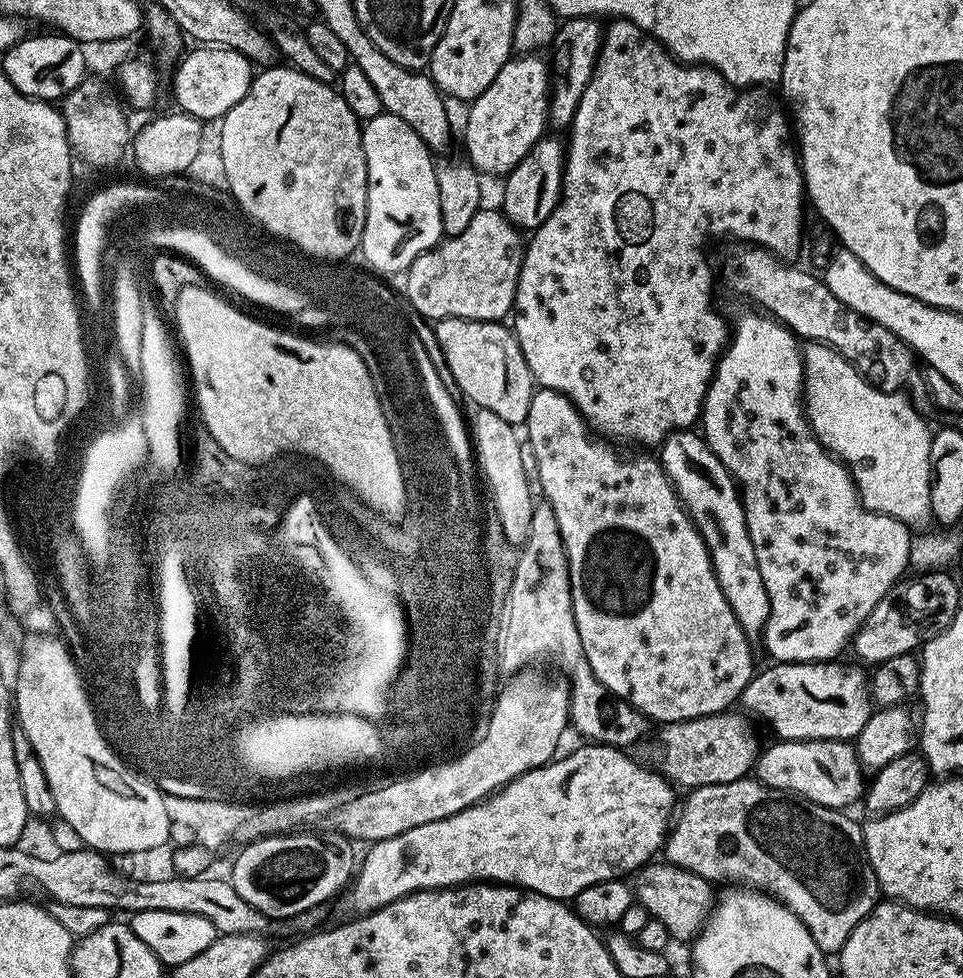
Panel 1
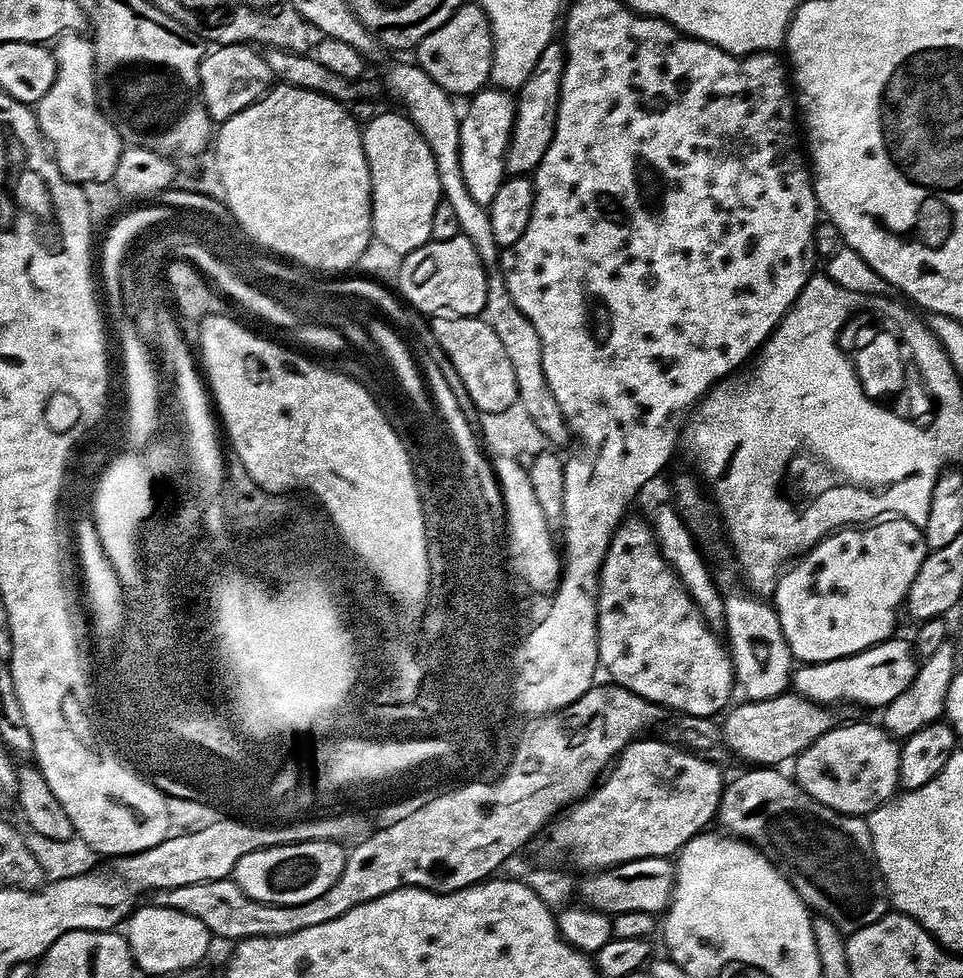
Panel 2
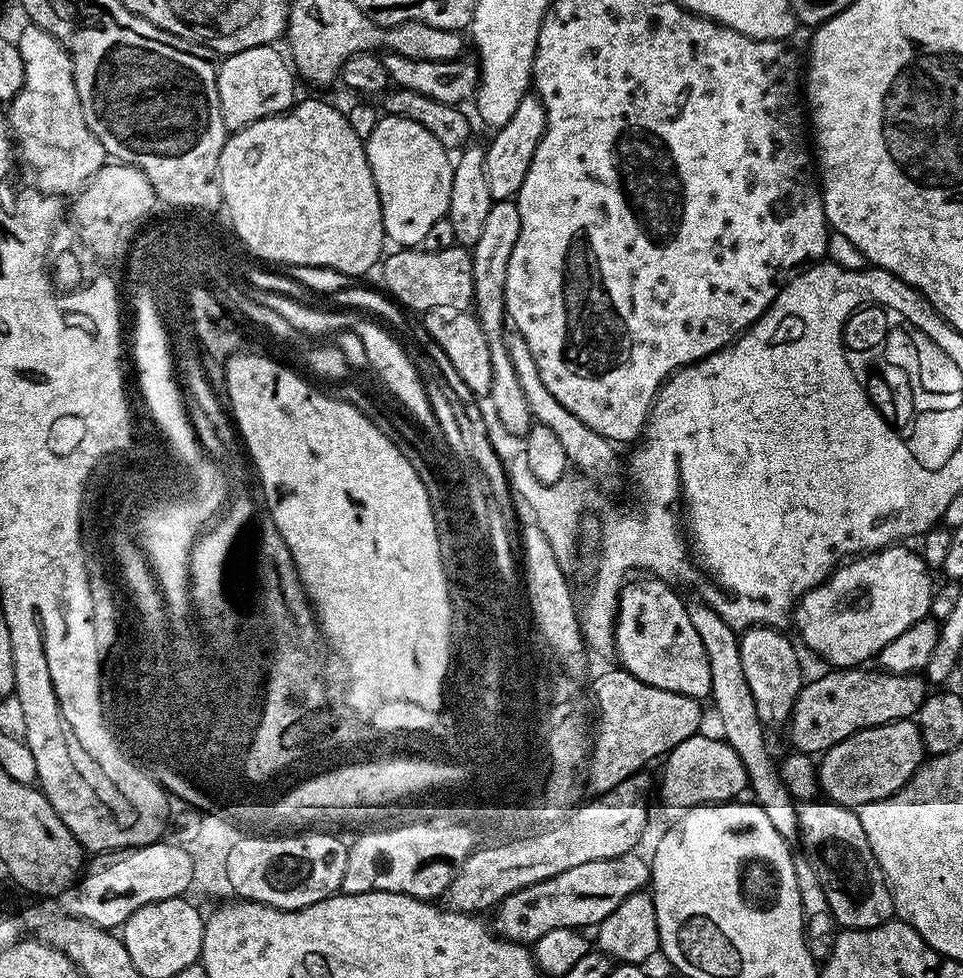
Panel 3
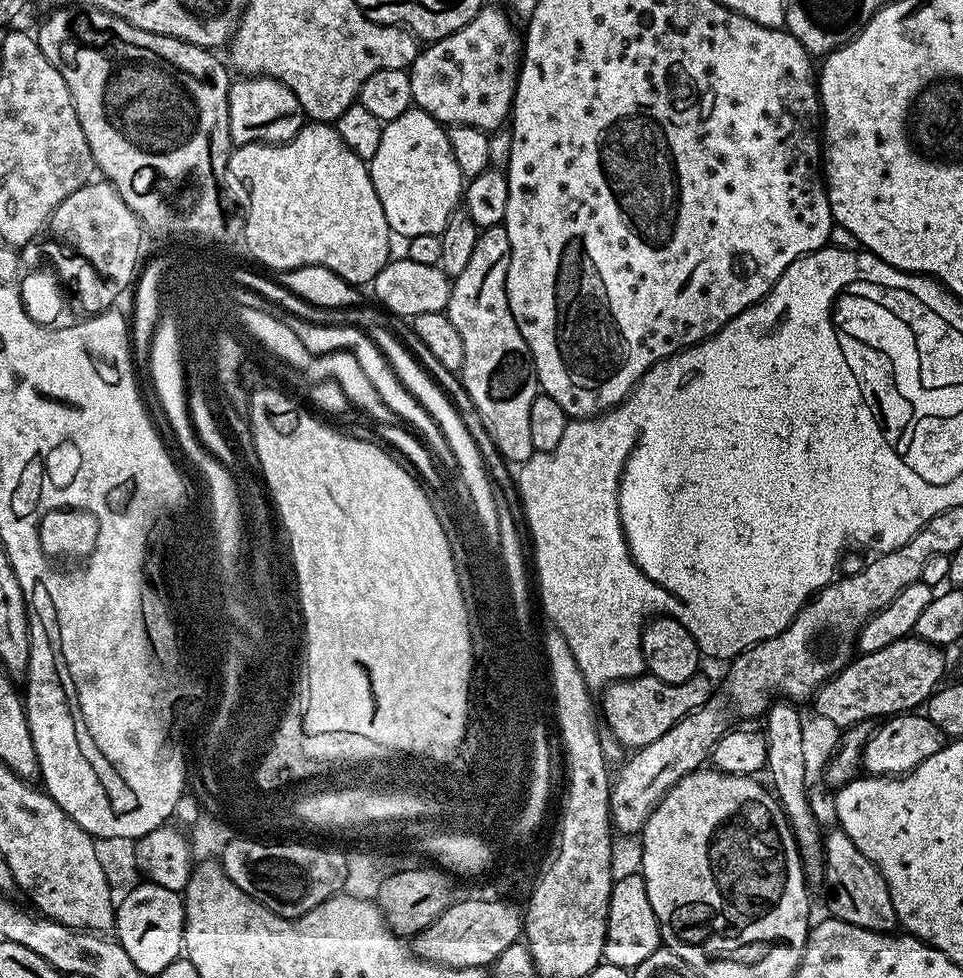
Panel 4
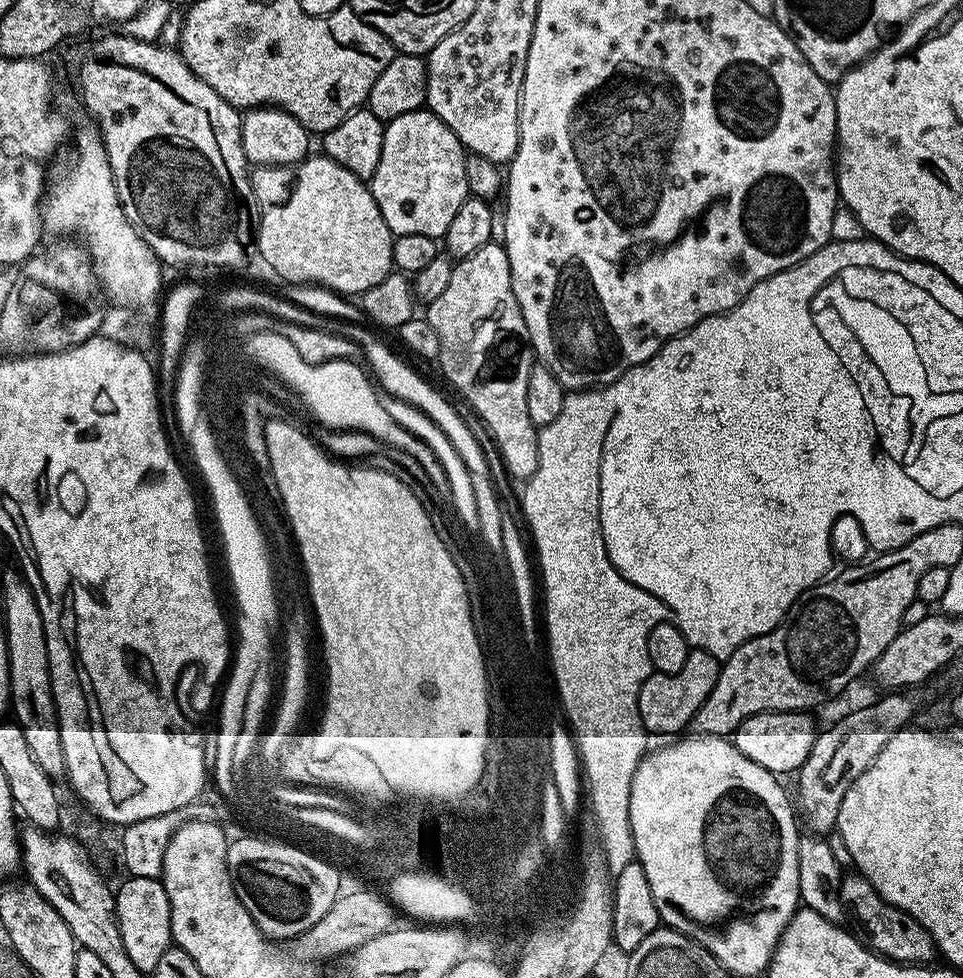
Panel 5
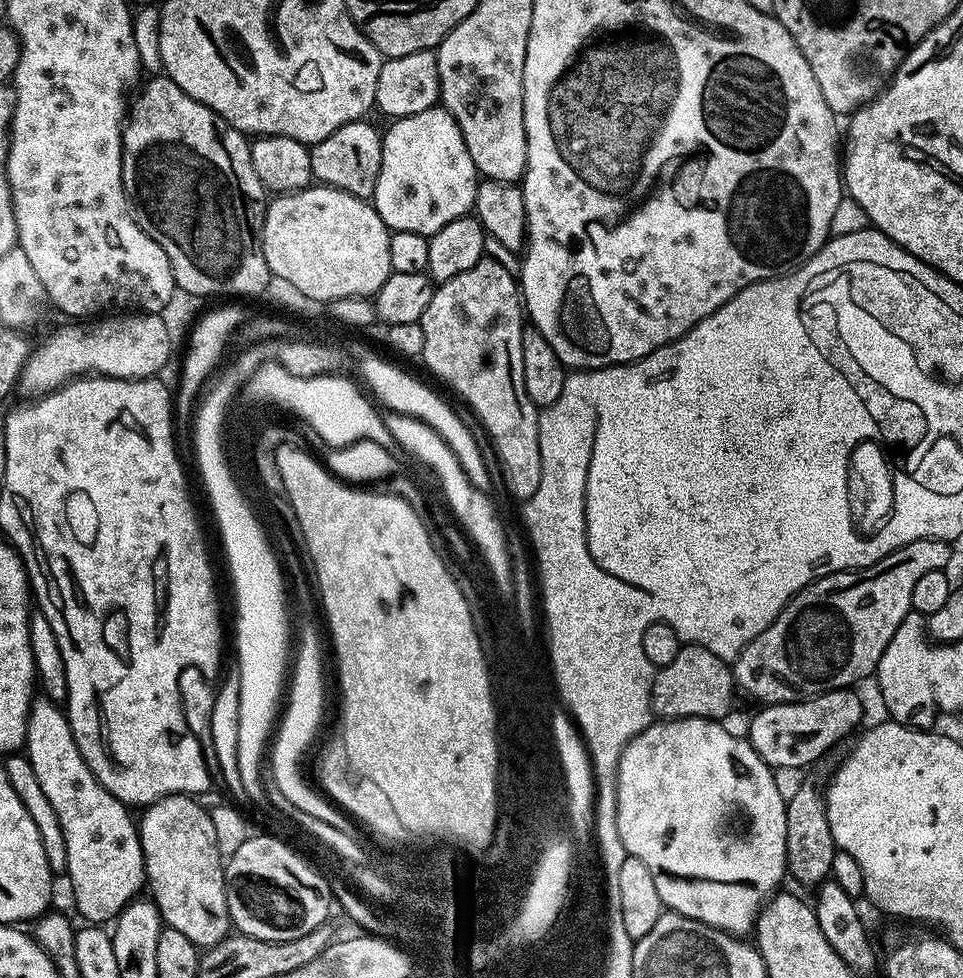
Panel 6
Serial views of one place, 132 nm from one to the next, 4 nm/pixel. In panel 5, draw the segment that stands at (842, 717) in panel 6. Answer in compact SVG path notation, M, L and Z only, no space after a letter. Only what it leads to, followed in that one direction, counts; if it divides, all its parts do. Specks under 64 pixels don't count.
M807 711L803 712L763 712L754 714L741 722L730 739L732 745L750 762L758 762L766 770L783 774L783 772L799 773L800 767L810 758L810 750L818 735L818 727L811 720Z

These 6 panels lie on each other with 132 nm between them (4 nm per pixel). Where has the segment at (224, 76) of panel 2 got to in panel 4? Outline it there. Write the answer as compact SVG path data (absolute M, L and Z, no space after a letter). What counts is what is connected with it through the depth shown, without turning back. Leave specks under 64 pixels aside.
M244 76L228 85L228 125L233 145L285 144L298 130L302 130L306 117L302 102L282 82L269 76Z

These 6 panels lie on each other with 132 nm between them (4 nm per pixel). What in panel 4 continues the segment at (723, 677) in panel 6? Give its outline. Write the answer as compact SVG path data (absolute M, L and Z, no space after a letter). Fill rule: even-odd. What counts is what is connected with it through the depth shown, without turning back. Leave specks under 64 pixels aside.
M645 674L634 680L618 680L603 689L604 720L608 723L611 739L628 750L635 750L662 738L670 726L674 726L691 712L696 712L703 704L713 699L712 684L697 674L686 678L686 682L671 684L662 682L662 678ZM628 747L628 748L627 748Z

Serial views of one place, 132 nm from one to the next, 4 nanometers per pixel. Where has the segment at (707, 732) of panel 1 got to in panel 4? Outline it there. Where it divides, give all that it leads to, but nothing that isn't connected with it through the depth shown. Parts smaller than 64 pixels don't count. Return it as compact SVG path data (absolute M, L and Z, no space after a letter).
M909 634L903 640L895 640L873 652L857 655L817 690L814 712L830 718L843 730L853 728L855 724L876 722L919 709L919 704L921 707L927 702L945 679L944 652L943 647Z

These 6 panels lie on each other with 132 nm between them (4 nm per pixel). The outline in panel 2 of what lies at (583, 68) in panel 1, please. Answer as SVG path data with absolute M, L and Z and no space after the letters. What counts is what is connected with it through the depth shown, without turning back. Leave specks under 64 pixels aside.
M553 42L546 46L539 55L534 70L515 93L516 117L504 159L505 169L511 175L528 176L535 173L536 167L542 162L542 154L546 154L554 138L554 126L560 101L560 83L564 73L564 58L564 49L559 43Z

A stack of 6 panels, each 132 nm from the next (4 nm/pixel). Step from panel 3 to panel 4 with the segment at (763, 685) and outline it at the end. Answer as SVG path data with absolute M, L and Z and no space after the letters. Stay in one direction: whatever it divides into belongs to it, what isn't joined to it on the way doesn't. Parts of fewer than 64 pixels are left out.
M775 701L765 715L766 730L764 737L767 742L767 762L765 764L768 775L772 778L772 790L788 823L792 827L792 835L796 840L797 848L800 851L802 863L804 865L805 877L816 884L823 881L824 875L824 855L822 827L812 814L810 802L808 800L808 785L810 776L806 772L805 759L802 745L802 714L791 701Z

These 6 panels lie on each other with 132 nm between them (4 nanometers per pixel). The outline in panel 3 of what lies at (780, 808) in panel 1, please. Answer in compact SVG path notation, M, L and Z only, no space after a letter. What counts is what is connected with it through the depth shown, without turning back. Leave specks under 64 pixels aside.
M801 803L796 817L802 840L804 836L803 855L814 866L822 890L826 890L826 902L830 902L837 925L841 929L882 926L894 916L891 890L867 842L858 812L845 804L818 803Z

